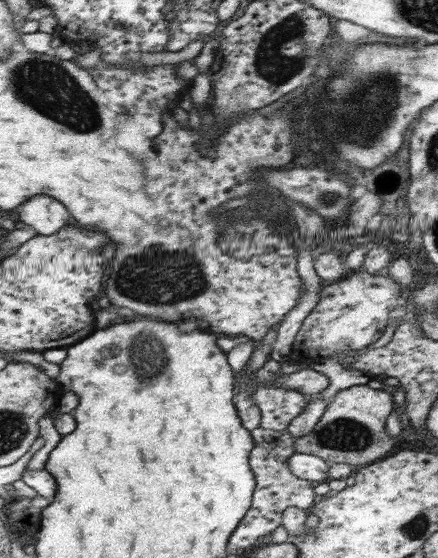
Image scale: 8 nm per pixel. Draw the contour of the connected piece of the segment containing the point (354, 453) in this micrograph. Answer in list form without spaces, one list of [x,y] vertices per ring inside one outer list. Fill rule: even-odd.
[[[366,384],[340,390],[327,405],[326,413],[312,434],[296,438],[294,452],[314,454],[331,464],[348,464],[361,467],[384,457],[390,451],[392,439],[386,435],[385,423],[392,411],[392,399],[386,391],[372,389]]]

